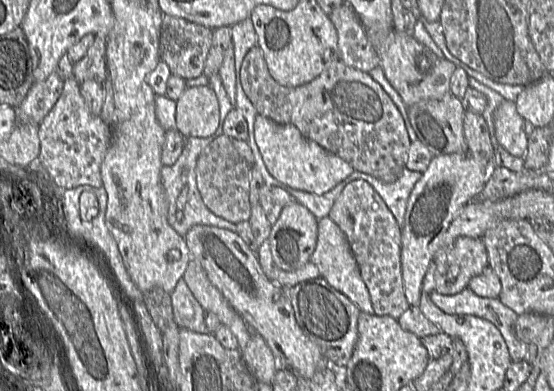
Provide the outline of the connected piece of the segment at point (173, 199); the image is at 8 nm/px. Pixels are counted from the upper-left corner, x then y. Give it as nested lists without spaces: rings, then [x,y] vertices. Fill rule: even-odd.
[[[219,72],[216,75],[210,77],[210,87],[215,91],[219,107],[220,107],[220,119],[217,130],[214,134],[208,137],[190,137],[185,140],[185,146],[175,164],[171,166],[163,165],[161,168],[161,183],[165,192],[165,196],[168,202],[168,222],[173,229],[175,229],[181,236],[185,236],[186,233],[195,225],[207,225],[218,228],[227,229],[235,232],[237,224],[229,222],[214,213],[212,213],[204,204],[200,192],[196,183],[196,165],[197,160],[202,150],[211,143],[215,138],[224,135],[223,124],[227,114],[233,108],[230,99],[223,86],[222,80],[219,76]]]

